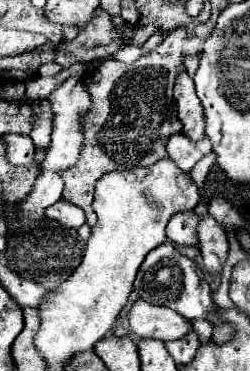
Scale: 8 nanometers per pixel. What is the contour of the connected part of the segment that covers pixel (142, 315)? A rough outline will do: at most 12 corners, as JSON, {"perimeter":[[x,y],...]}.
{"perimeter":[[137,299],[129,309],[135,337],[165,343],[191,331],[179,313]]}

